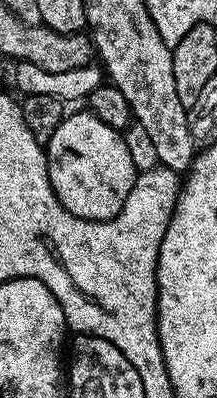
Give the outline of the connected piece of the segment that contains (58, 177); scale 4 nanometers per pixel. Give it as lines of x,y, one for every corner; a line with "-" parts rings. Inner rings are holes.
88,111
72,113
63,117
47,144
51,187
71,215
106,221
119,215
139,171
131,163
131,151
127,151
125,138
118,130
107,127

